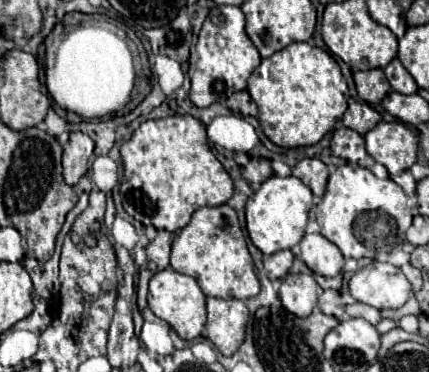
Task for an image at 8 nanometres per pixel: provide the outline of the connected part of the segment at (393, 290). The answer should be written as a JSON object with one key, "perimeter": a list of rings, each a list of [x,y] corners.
{"perimeter":[[[370,263],[356,271],[350,281],[350,295],[376,309],[398,309],[412,295],[410,283],[400,271],[390,271],[386,263]]]}

